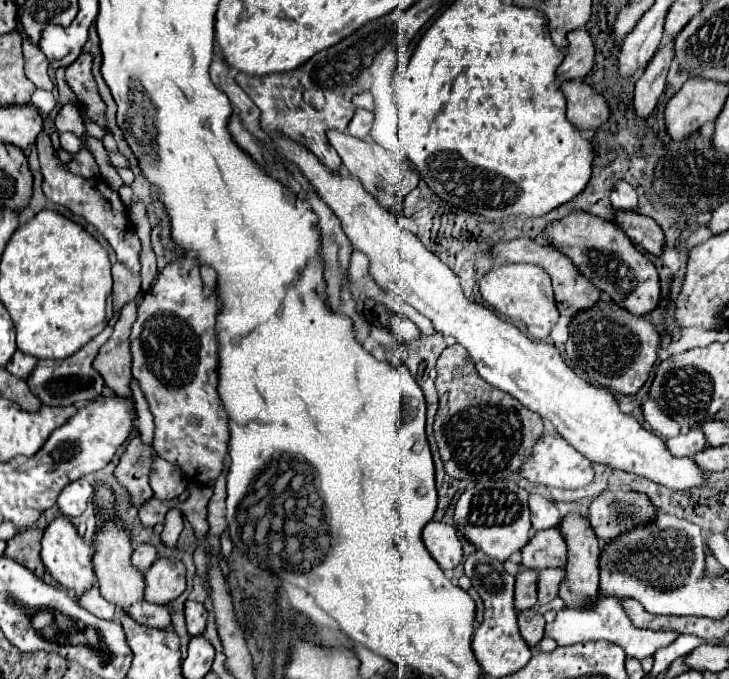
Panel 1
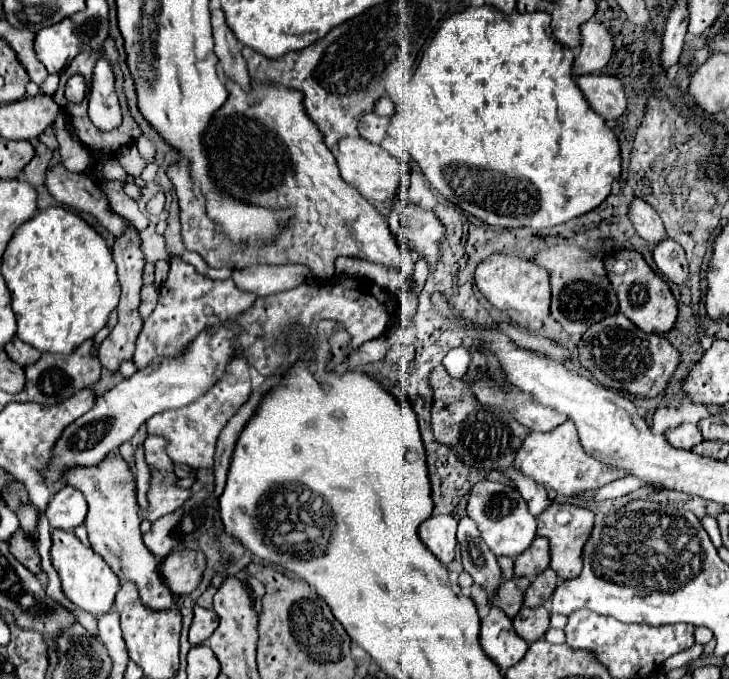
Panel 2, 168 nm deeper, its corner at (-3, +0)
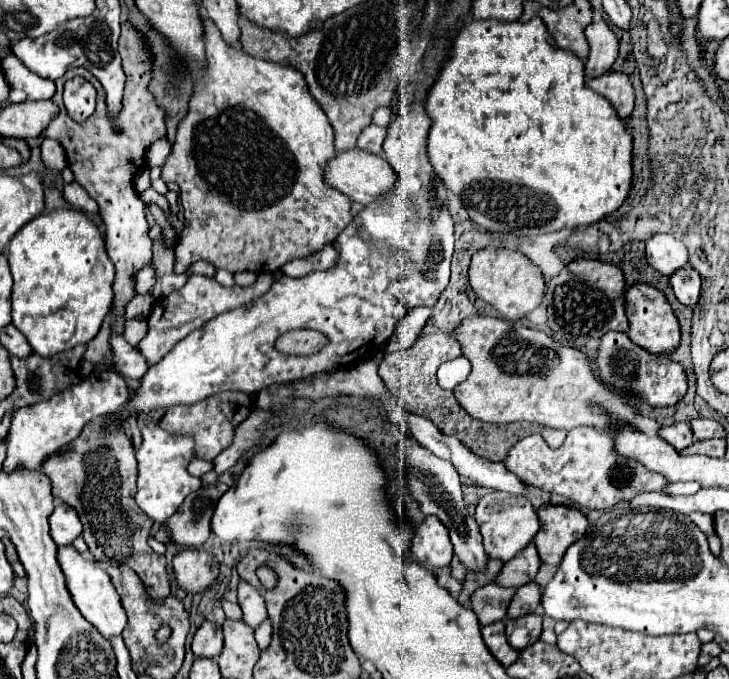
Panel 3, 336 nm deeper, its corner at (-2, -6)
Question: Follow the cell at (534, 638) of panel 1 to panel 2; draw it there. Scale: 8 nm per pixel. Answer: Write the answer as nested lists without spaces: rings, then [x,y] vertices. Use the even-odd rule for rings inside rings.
[[[544,606],[540,608],[524,608],[514,616],[514,630],[528,644],[540,640],[550,628],[550,612]]]

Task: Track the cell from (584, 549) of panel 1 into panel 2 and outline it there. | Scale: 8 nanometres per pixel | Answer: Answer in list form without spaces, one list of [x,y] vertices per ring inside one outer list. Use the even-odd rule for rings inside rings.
[[[552,504],[548,510],[544,510],[538,518],[538,534],[546,536],[550,540],[550,554],[552,554],[552,562],[550,568],[562,578],[576,578],[576,574],[580,574],[582,570],[582,550],[584,550],[584,542],[590,538],[592,534],[592,524],[594,524],[594,512],[590,512],[588,508],[580,508],[580,506],[572,506],[572,504]],[[566,510],[572,514],[572,520],[568,524],[558,524],[554,520],[554,516]]]

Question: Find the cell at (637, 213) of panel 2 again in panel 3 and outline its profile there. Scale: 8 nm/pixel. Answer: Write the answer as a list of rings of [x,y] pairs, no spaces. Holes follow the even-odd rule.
[[[661,234],[647,240],[647,260],[655,270],[665,276],[671,276],[673,272],[689,264],[687,248],[671,234]]]

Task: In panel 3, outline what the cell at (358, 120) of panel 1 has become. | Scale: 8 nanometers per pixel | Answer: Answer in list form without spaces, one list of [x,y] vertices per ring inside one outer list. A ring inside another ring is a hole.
[[[369,124],[361,134],[359,134],[359,140],[357,140],[357,148],[365,150],[365,152],[371,152],[371,154],[381,154],[381,146],[383,146],[383,140],[385,140],[385,128],[381,126],[375,126],[375,124]]]

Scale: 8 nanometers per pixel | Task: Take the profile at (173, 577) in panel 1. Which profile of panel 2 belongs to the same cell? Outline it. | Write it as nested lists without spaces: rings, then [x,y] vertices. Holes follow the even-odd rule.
[[[174,550],[162,562],[162,578],[172,594],[184,596],[196,590],[204,572],[204,554],[196,550]]]

